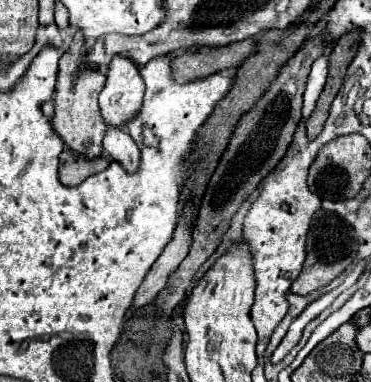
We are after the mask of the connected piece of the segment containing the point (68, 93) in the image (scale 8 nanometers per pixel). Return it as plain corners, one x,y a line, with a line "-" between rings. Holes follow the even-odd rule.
78,32
70,42
68,52
60,58
60,72
56,82
56,114
54,114
52,126
70,150
80,152
82,156
94,160
102,156
102,138
106,134
106,124
102,122
100,108
98,108
98,94
104,88
104,74
84,66
84,50
86,48
82,42
82,34
-
74,72
80,72
76,78
76,84
72,84

